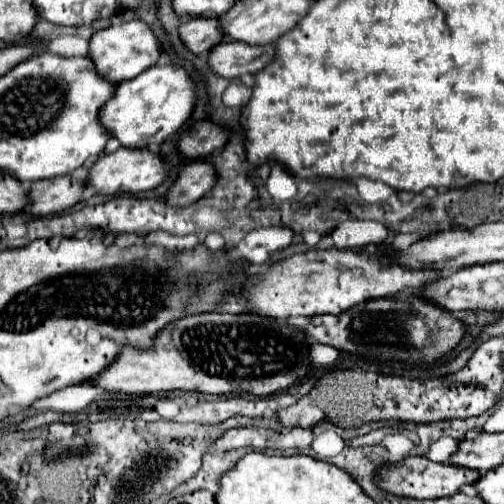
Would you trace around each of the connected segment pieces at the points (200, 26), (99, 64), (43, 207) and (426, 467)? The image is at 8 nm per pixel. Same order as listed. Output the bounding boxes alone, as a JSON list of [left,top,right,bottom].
[[178,18,222,54],[88,20,160,86],[22,176,84,216],[376,456,480,500]]

